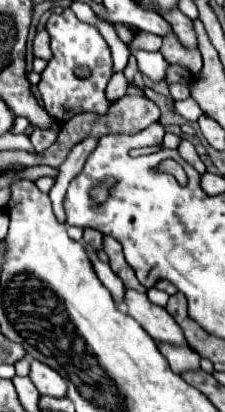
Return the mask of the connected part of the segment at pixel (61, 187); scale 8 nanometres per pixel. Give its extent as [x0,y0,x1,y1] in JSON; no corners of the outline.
[49,138,97,222]

